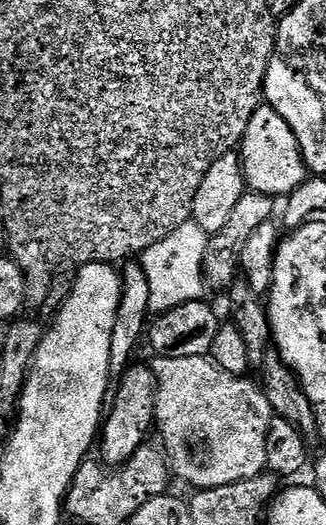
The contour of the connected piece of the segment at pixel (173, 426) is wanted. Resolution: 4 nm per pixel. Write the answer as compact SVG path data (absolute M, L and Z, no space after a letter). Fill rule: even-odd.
M159 357L154 360L155 373L155 421L157 431L167 442L165 454L176 480L184 479L195 489L213 489L221 485L233 485L237 481L249 481L267 471L265 441L269 437L269 425L273 412L269 397L265 397L262 386L243 375L234 375L220 367L214 358Z

